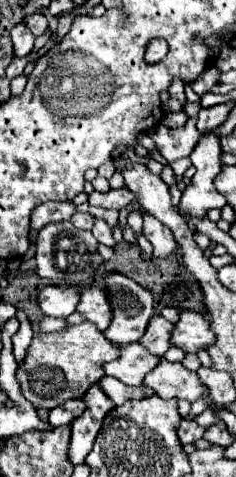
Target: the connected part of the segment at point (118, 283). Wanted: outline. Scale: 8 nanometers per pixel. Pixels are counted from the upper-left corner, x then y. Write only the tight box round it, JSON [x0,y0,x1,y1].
[105,274,153,344]

